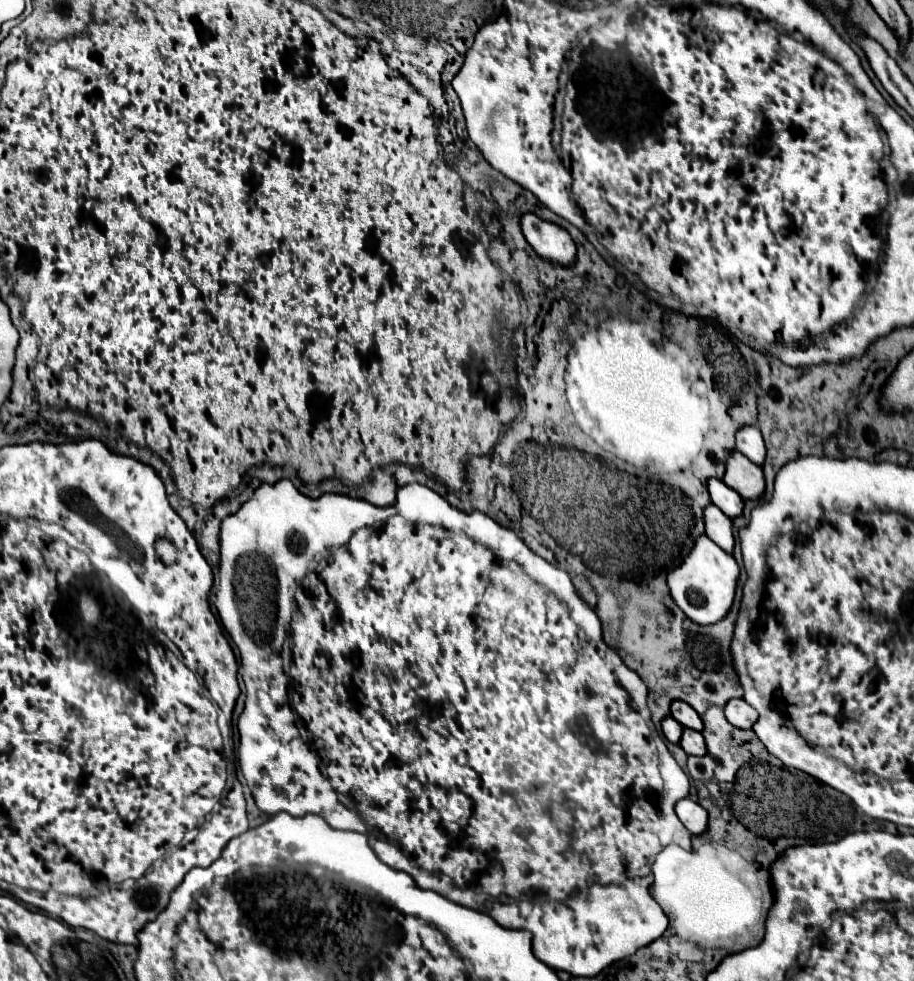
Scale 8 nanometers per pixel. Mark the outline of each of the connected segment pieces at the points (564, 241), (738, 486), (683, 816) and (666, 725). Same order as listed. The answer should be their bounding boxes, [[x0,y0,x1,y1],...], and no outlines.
[[521,214,577,266],[723,450,765,498],[675,798,707,834],[661,716,683,744]]

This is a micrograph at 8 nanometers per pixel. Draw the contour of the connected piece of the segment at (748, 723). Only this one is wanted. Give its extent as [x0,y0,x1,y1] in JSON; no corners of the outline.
[723,698,757,728]

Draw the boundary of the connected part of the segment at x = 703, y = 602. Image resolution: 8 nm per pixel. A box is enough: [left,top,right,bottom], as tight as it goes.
[667,536,739,624]

